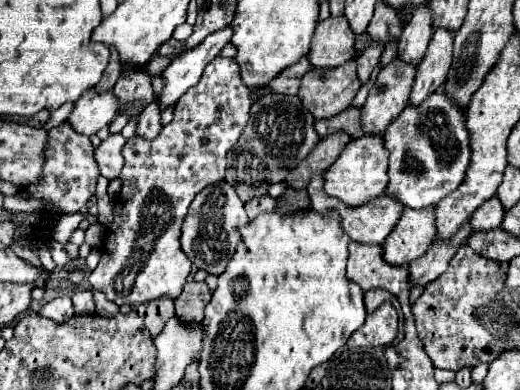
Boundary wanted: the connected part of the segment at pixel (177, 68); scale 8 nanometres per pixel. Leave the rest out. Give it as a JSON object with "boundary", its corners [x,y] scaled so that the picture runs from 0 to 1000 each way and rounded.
{"boundary":[[[438,62],[400,87],[377,123],[331,154],[327,169],[312,185],[319,190],[319,226],[312,231],[312,246],[304,251],[308,277],[335,267],[365,221],[381,215],[392,169],[423,138],[423,128],[442,108],[442,97],[446,97],[446,67]]]}

